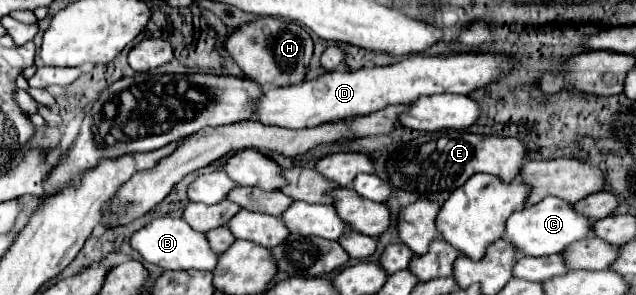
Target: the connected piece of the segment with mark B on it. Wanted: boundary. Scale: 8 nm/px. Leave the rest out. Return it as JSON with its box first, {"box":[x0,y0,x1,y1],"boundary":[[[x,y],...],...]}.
{"box":[130,218,216,270],"boundary":[[[154,218],[150,224],[146,224],[144,228],[140,228],[138,232],[132,234],[130,238],[130,246],[150,264],[156,264],[164,270],[214,270],[216,266],[216,256],[210,246],[208,240],[202,232],[192,230],[182,218]]]}

